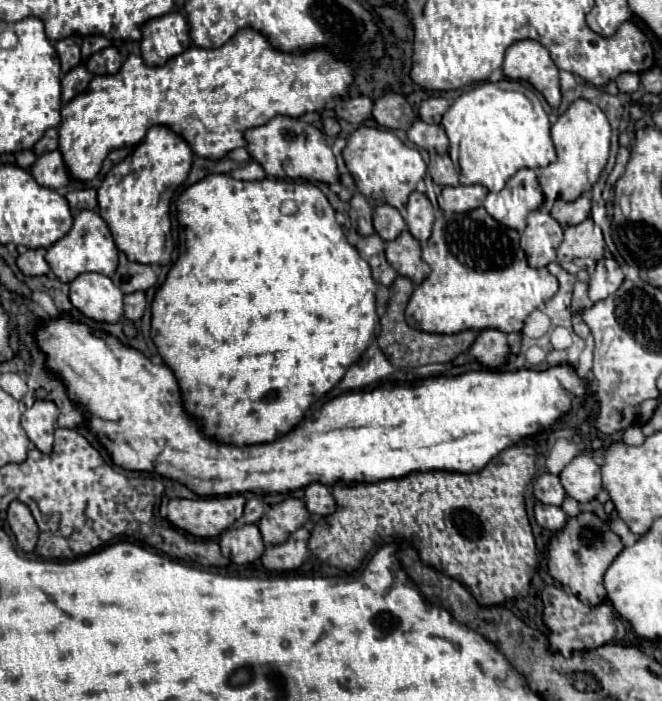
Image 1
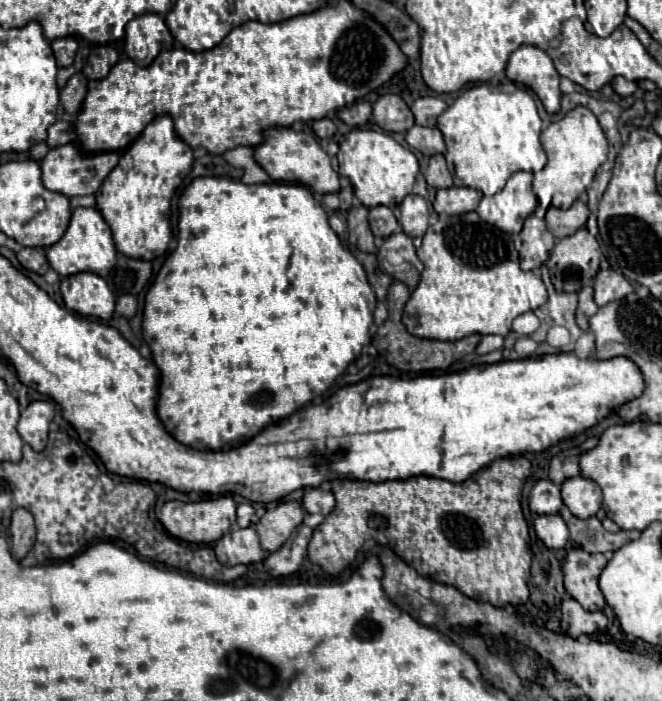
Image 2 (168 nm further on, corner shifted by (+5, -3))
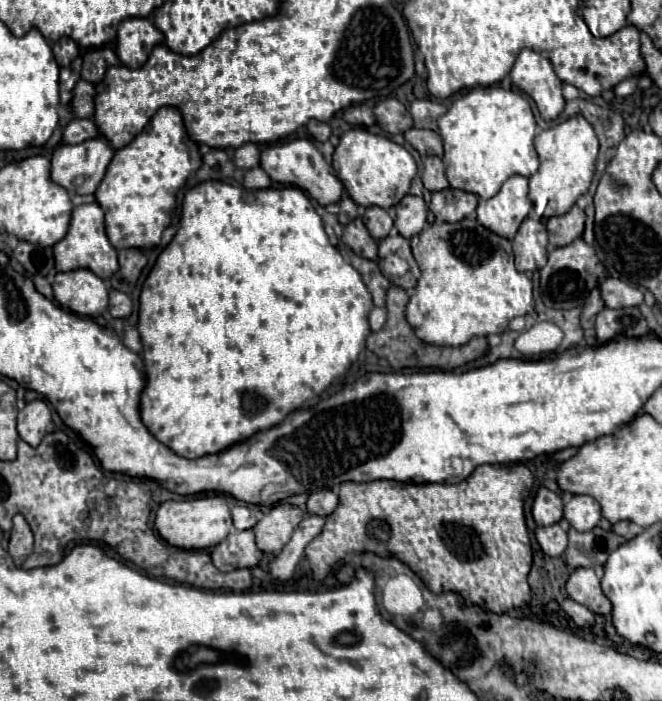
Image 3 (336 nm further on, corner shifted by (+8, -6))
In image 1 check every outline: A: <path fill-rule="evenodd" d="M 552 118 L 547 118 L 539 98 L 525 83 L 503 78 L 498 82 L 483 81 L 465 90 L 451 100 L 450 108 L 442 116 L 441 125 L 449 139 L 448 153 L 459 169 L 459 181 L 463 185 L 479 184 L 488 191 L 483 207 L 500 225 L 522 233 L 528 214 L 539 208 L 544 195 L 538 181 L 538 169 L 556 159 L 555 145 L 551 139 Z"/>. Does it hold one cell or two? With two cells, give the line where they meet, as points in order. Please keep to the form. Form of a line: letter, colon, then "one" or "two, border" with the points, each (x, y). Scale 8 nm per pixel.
A: two, border (536, 170), (531, 167), (521, 167), (498, 191), (488, 193)

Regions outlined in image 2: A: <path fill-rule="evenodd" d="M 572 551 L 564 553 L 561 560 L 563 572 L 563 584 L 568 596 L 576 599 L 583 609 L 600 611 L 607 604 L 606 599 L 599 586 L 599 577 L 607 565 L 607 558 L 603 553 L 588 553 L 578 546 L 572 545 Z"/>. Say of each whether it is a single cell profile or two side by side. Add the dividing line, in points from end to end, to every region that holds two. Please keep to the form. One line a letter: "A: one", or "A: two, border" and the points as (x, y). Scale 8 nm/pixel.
A: one

